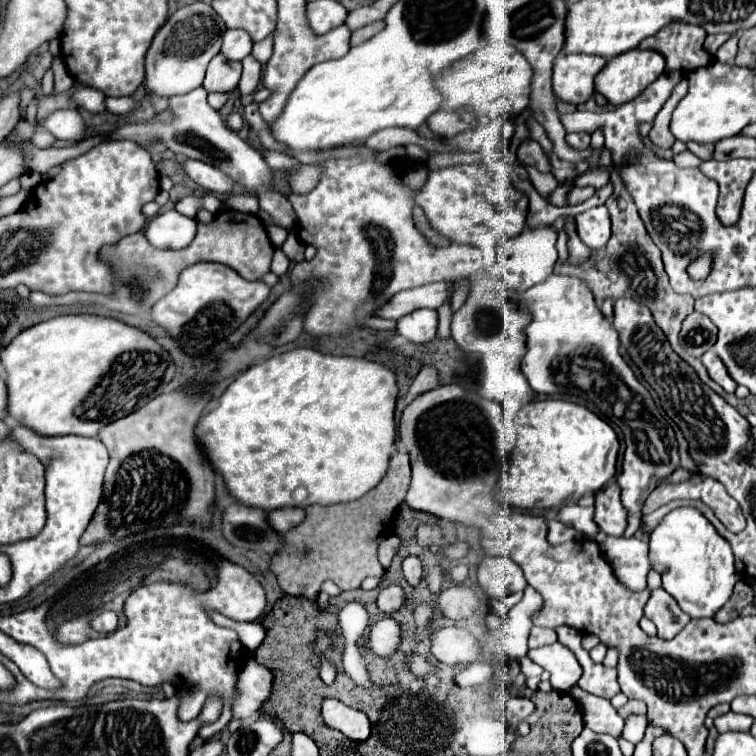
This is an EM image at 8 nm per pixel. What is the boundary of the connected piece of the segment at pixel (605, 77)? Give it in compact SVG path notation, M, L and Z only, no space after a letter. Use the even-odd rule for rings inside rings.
M632 49L610 61L594 77L596 93L612 105L638 97L664 71L664 57L658 51Z

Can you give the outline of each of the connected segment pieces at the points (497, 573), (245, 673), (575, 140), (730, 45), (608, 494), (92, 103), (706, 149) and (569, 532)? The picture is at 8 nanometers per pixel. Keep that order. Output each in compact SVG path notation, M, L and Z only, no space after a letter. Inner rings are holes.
M484 557L478 565L478 583L482 589L496 599L504 599L510 593L522 591L526 579L522 569L506 557Z
M250 659L238 679L240 695L232 707L234 717L238 719L258 717L262 705L266 703L266 697L270 697L270 685L274 685L274 675L270 673L270 669Z
M568 133L566 141L576 149L586 149L590 145L590 133Z
M732 35L732 37L718 49L716 59L718 59L720 63L732 63L732 59L734 59L734 55L736 55L736 49L738 49L738 37Z
M616 483L606 485L596 493L596 515L600 531L612 537L620 537L626 531L626 509L622 509L620 489Z
M80 87L72 93L72 103L78 109L86 109L90 113L106 113L104 99L106 95L94 87Z
M690 141L690 143L686 143L686 145L688 145L688 149L690 149L694 155L698 155L702 161L712 159L712 155L714 155L714 143L694 143L694 141Z
M558 519L548 521L548 541L552 545L560 545L560 543L566 543L566 541L578 541L582 537L584 535L580 531L576 531L572 525L566 525Z

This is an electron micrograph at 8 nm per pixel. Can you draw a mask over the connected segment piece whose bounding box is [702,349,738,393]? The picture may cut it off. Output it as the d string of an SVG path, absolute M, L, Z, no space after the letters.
M710 349L706 355L702 355L702 363L706 365L710 377L712 377L718 385L722 385L726 393L734 393L734 391L736 391L736 387L738 387L736 381L730 377L730 373L726 373L726 367L722 365L720 357L718 357L712 349Z

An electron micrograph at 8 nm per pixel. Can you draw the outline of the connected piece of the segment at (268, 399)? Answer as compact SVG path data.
M298 347L274 357L264 359L258 365L252 365L246 369L216 401L216 405L200 419L198 423L198 439L204 451L208 453L208 459L212 461L214 469L224 477L226 489L230 495L234 495L240 503L260 507L260 509L278 509L278 507L292 507L296 505L292 493L298 487L308 489L308 497L304 499L302 507L308 505L334 505L334 503L348 503L356 501L362 495L366 495L370 489L382 481L388 469L388 461L394 453L394 441L396 441L396 423L394 423L394 407L396 407L396 397L398 397L398 383L396 383L396 373L376 361L368 361L364 357L348 357L348 355L328 355L314 351L310 347Z

